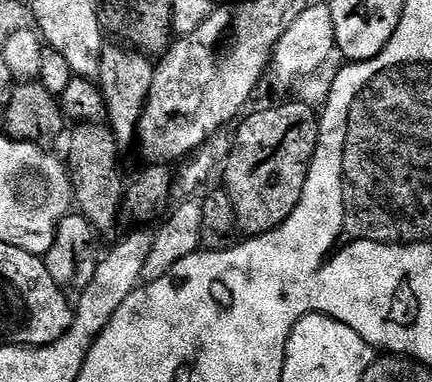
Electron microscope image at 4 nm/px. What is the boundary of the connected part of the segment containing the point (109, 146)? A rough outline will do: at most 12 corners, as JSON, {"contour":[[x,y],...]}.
{"contour":[[78,124],[68,171],[78,212],[111,230],[126,194],[116,132]]}

